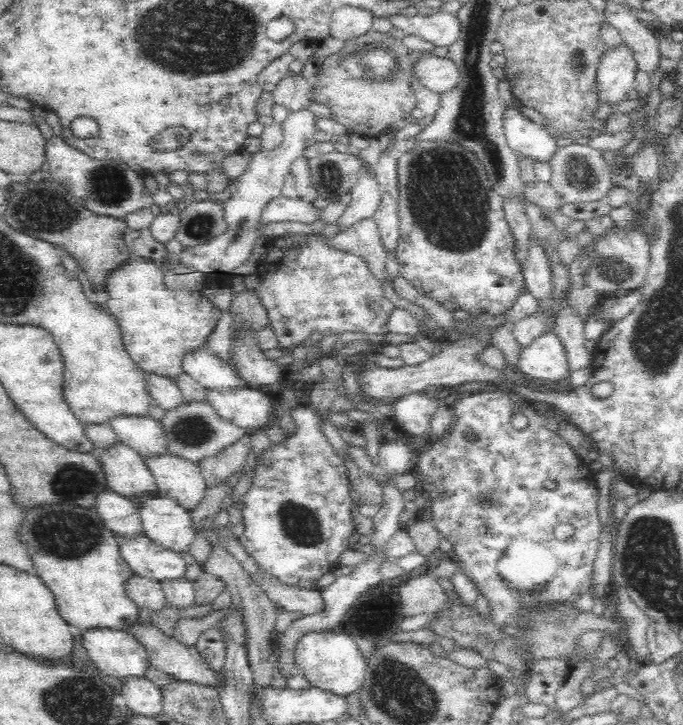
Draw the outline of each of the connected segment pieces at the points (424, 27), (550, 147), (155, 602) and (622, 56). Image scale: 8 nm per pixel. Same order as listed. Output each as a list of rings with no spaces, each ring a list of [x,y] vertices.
[[[440,9],[434,11],[434,14],[400,14],[389,21],[394,29],[403,30],[405,35],[416,36],[435,47],[452,46],[461,33],[461,22],[457,13],[443,12]]]
[[[514,109],[507,110],[504,129],[507,145],[517,155],[530,156],[534,162],[550,162],[561,145],[542,126]]]
[[[134,576],[126,586],[128,597],[137,605],[137,608],[144,608],[151,614],[162,612],[167,605],[165,592],[159,582],[146,580]]]
[[[625,42],[608,47],[598,68],[600,97],[604,103],[616,105],[627,98],[638,74],[638,62],[632,47]]]

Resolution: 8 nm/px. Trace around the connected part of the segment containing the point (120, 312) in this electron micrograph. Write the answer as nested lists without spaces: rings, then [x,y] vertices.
[[[133,258],[108,277],[106,289],[109,296],[104,301],[106,308],[117,318],[124,345],[132,360],[148,374],[175,380],[184,373],[183,360],[186,356],[203,349],[222,313],[201,291],[168,290],[164,275],[165,272],[152,261]]]

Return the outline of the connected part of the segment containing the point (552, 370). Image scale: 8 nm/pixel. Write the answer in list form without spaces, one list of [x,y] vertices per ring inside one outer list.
[[[552,330],[522,348],[518,369],[531,380],[565,383],[569,374],[566,346]]]

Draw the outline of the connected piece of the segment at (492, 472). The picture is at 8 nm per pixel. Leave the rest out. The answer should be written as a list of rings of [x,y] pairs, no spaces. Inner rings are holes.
[[[498,390],[463,393],[462,396],[458,396],[452,402],[454,420],[449,430],[442,434],[436,442],[432,442],[430,448],[426,448],[426,450],[422,449],[422,451],[414,453],[411,471],[414,479],[416,479],[415,488],[418,492],[422,493],[426,501],[426,507],[430,506],[430,514],[432,514],[430,522],[434,525],[436,533],[441,540],[443,538],[444,540],[448,540],[450,546],[452,546],[450,554],[452,555],[452,560],[458,567],[459,574],[462,574],[474,586],[478,595],[484,596],[488,600],[488,608],[490,608],[488,610],[488,621],[498,629],[498,633],[502,637],[508,637],[512,641],[512,653],[516,653],[516,657],[520,661],[520,668],[524,668],[526,672],[530,670],[530,665],[536,659],[540,659],[531,650],[533,647],[531,646],[531,640],[534,635],[537,635],[537,628],[532,623],[532,618],[534,616],[540,616],[540,614],[554,614],[554,612],[560,612],[562,608],[572,608],[580,599],[580,596],[588,592],[601,534],[596,510],[598,499],[598,490],[594,479],[596,473],[590,468],[588,458],[583,458],[583,454],[580,454],[576,448],[572,448],[556,432],[553,433],[546,429],[544,426],[544,416],[536,414],[536,410],[528,406],[528,404],[530,403],[512,402],[507,393]],[[514,414],[524,414],[528,418],[528,425],[524,429],[517,430],[512,427],[510,418]],[[467,431],[478,435],[478,439],[474,442],[465,440],[463,434]],[[544,480],[554,480],[557,484],[556,488],[553,491],[546,489],[542,485],[544,484]],[[562,523],[570,523],[576,528],[575,534],[565,541],[559,541],[555,538],[556,526]]]

